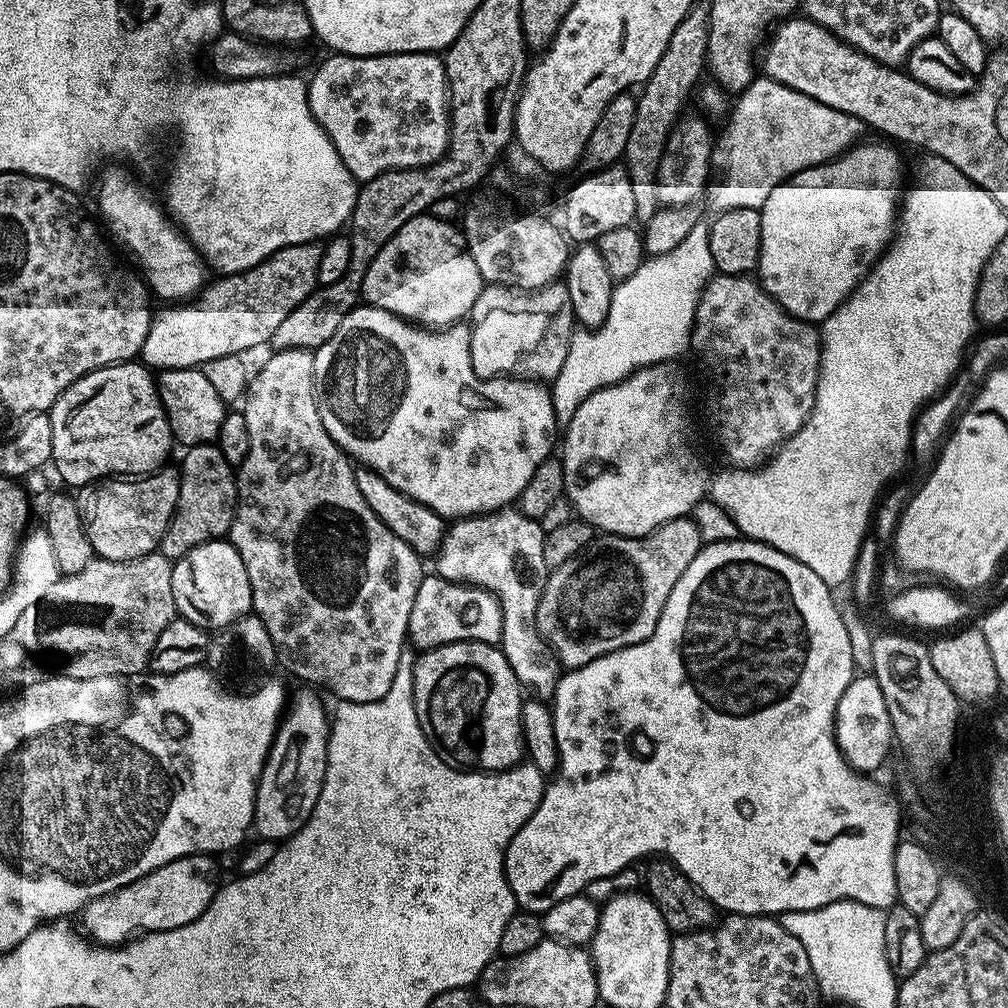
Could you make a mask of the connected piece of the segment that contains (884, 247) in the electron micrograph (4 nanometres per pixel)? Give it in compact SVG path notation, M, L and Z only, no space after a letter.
M888 142L864 143L857 143L834 160L792 173L789 180L770 190L770 198L766 198L760 208L762 242L758 279L779 304L799 320L822 322L834 314L893 243L898 228L898 205L905 187L901 149Z

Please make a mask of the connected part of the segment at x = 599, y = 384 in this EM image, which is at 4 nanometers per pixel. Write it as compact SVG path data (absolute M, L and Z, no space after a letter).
M701 222L670 254L648 256L630 278L619 281L612 293L607 318L597 329L575 329L562 370L553 380L551 393L557 421L566 426L590 394L617 384L639 368L672 362L692 339L692 319L700 292L716 272L710 258L707 223Z

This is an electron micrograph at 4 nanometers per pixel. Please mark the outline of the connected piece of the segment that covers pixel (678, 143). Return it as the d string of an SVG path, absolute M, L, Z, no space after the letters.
M699 115L687 116L676 121L664 147L662 162L656 175L658 202L669 208L695 205L696 199L705 195L710 184L708 171L712 168L712 132L708 129L709 121Z

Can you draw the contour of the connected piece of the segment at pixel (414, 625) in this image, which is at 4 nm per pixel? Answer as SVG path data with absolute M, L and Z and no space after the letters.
M435 574L425 575L420 581L418 594L414 598L414 610L410 610L408 623L408 640L413 649L427 650L463 640L499 645L501 634L502 610L498 598L492 592L487 592L485 588L473 588L471 584L455 584Z

